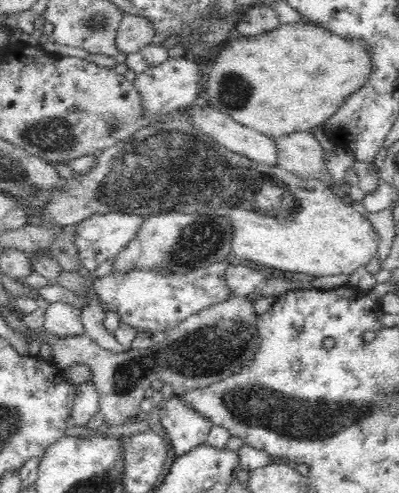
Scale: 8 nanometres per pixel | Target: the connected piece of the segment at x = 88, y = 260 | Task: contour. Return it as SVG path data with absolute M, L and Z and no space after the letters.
M106 212L106 214L94 214L83 220L75 227L74 233L80 264L89 272L93 272L107 259L116 257L126 244L130 244L134 238L137 238L145 218L141 214Z

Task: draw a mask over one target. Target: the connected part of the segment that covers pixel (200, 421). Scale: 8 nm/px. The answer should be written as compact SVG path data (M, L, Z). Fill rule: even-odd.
M174 396L159 405L159 409L160 423L177 456L206 444L208 434L215 424L188 404L186 399L182 399L182 396Z

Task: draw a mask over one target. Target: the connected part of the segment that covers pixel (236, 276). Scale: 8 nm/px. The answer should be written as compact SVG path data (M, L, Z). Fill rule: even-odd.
M240 263L230 266L226 272L228 287L234 291L234 295L241 297L248 297L258 291L262 284L266 284L268 278L271 278L270 270L255 270Z

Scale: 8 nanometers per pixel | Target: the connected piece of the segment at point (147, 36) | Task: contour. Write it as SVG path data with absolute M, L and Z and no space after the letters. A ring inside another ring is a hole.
M123 15L115 34L115 47L119 52L132 54L150 45L155 32L141 16Z

